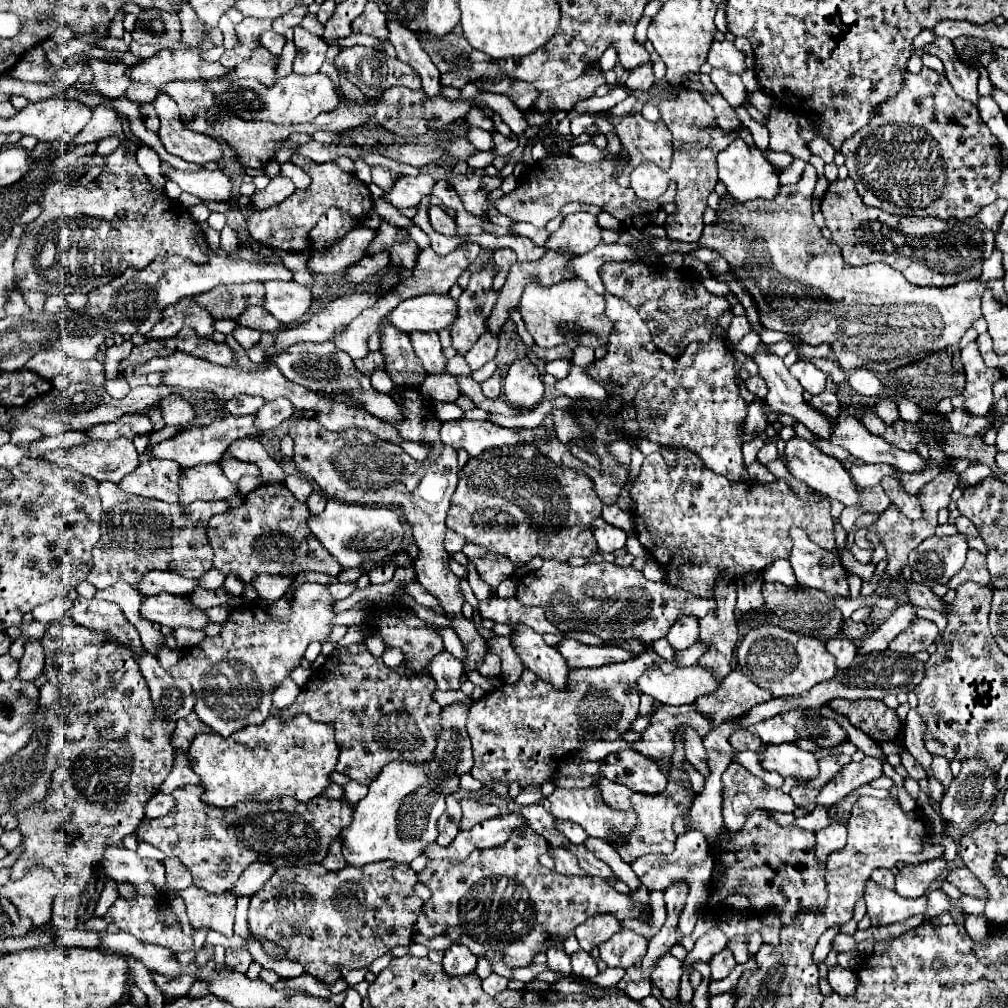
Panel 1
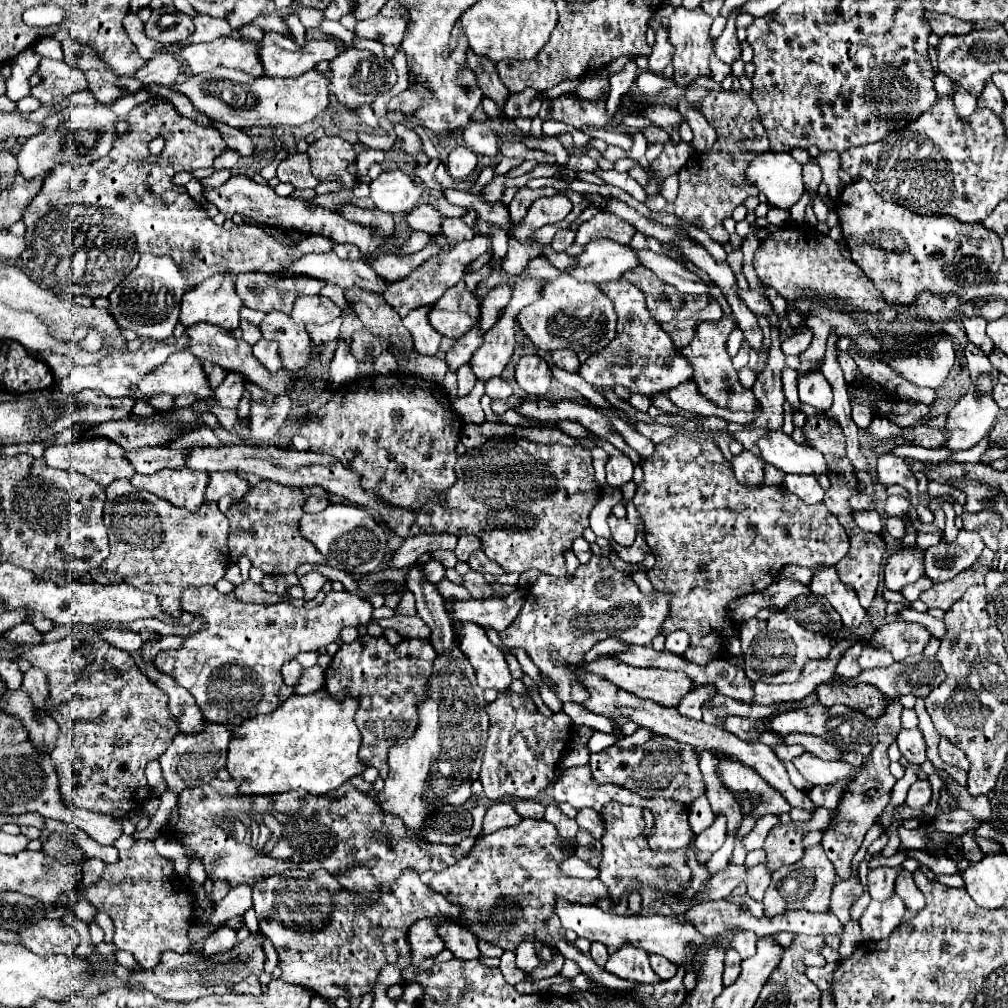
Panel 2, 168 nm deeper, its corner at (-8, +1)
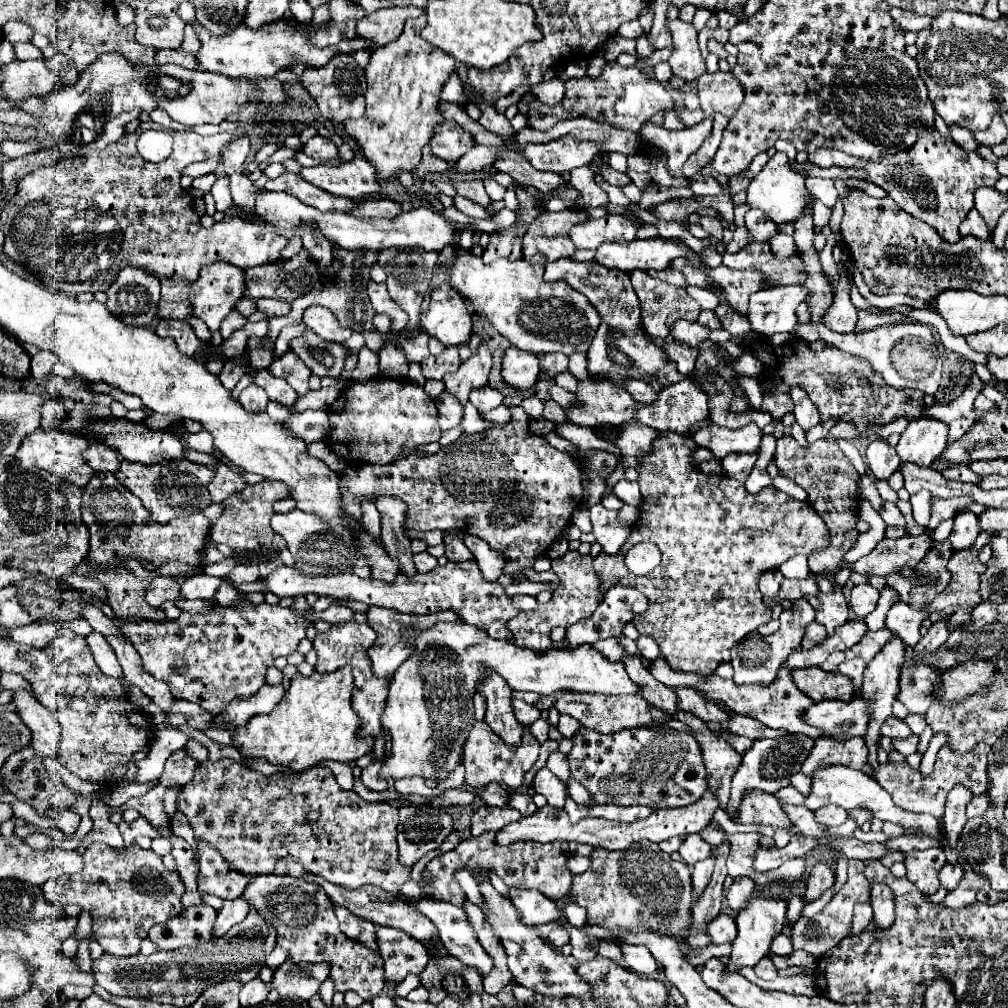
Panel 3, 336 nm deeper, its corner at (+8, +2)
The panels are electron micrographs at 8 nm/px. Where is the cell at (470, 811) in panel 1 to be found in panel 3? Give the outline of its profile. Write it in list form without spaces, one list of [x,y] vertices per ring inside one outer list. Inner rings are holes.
[[[482,806],[472,814],[472,836],[480,836],[490,830],[500,830],[504,824],[510,824],[512,820],[518,820],[522,814],[512,807]]]

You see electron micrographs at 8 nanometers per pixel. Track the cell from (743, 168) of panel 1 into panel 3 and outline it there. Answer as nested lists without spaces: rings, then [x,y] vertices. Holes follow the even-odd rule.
[[[776,152],[764,170],[750,182],[746,204],[750,208],[764,210],[776,224],[794,224],[806,210],[814,206],[814,196],[806,190],[806,172],[798,172],[790,166],[792,162],[784,152]]]

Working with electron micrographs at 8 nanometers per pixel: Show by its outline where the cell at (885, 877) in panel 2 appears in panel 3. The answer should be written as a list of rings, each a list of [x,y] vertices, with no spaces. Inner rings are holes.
[[[850,860],[848,862],[848,882],[832,896],[832,900],[814,916],[808,920],[810,926],[806,926],[804,922],[796,922],[792,926],[792,946],[794,950],[804,950],[816,958],[824,956],[824,952],[828,952],[830,948],[834,948],[836,944],[840,944],[840,940],[848,938],[852,934],[852,908],[856,902],[868,902],[870,900],[870,884],[864,878],[864,862],[860,860]]]

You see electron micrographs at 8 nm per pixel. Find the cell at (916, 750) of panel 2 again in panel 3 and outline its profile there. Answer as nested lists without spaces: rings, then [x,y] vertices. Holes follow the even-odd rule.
[[[890,716],[884,724],[882,724],[882,736],[890,736],[890,738],[906,738],[910,736],[912,730],[908,728],[908,724],[902,718]]]

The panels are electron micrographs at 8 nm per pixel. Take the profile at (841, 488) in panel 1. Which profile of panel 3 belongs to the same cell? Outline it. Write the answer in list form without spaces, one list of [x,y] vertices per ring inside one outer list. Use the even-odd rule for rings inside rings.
[[[710,422],[708,426],[702,426],[692,432],[692,440],[696,440],[696,446],[708,448],[718,460],[722,460],[724,456],[732,452],[736,454],[758,452],[760,438],[762,438],[762,430],[756,424],[730,430],[730,428],[716,426],[714,422]]]

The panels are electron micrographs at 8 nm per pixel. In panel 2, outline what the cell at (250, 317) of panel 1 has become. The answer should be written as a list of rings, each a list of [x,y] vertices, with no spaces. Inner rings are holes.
[[[272,311],[260,323],[260,331],[266,339],[278,341],[284,369],[288,369],[296,377],[308,375],[308,357],[310,357],[308,343],[310,343],[310,337],[308,337],[304,325],[294,323],[290,319],[290,315],[284,315],[280,311]]]

